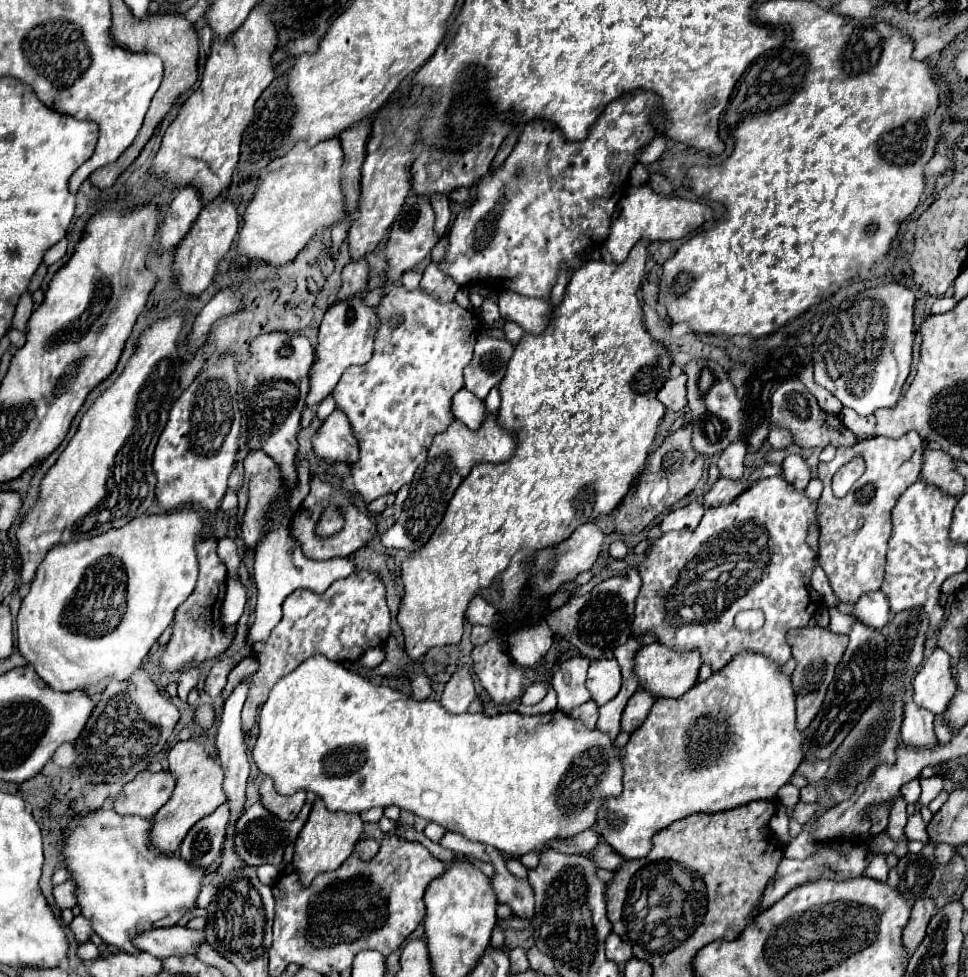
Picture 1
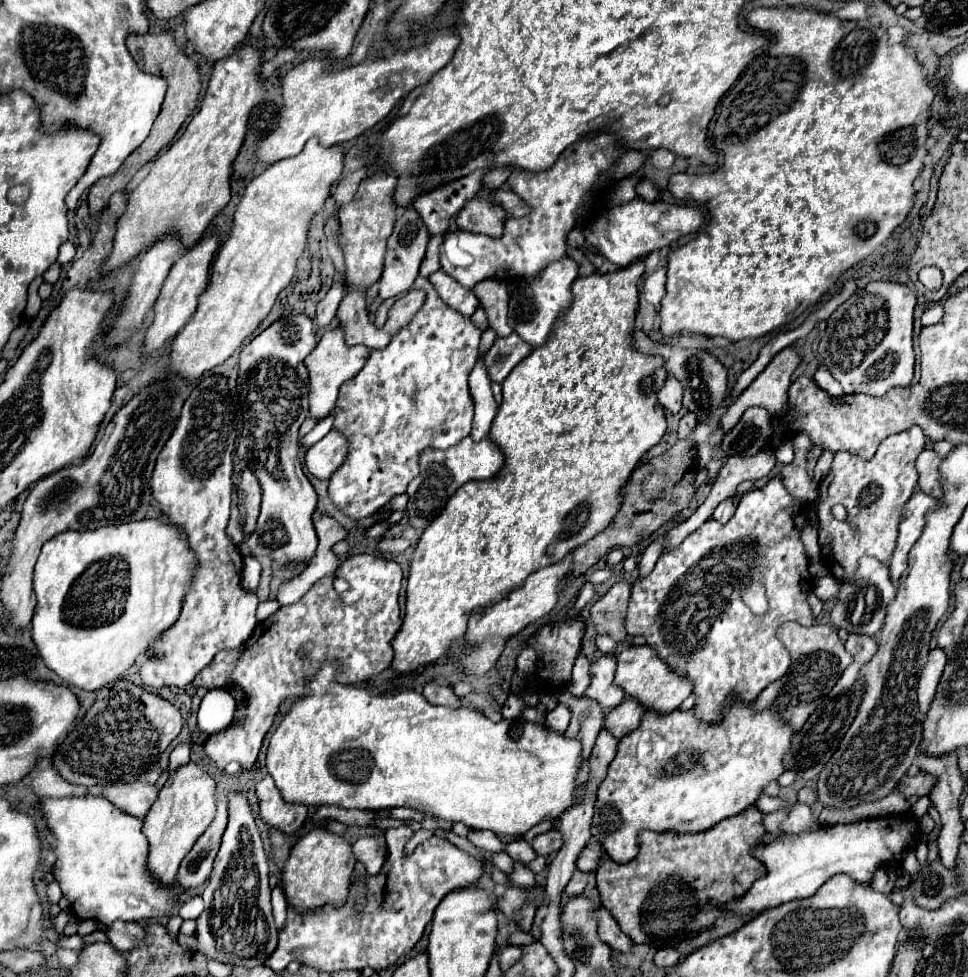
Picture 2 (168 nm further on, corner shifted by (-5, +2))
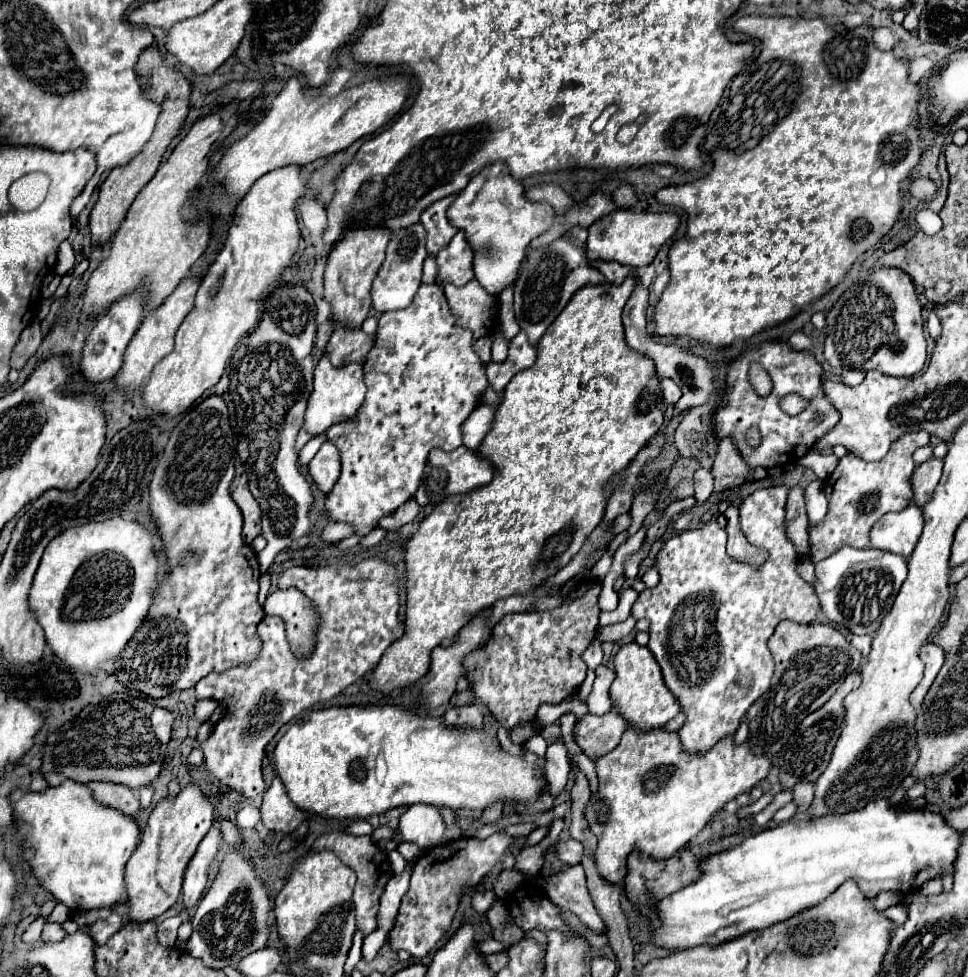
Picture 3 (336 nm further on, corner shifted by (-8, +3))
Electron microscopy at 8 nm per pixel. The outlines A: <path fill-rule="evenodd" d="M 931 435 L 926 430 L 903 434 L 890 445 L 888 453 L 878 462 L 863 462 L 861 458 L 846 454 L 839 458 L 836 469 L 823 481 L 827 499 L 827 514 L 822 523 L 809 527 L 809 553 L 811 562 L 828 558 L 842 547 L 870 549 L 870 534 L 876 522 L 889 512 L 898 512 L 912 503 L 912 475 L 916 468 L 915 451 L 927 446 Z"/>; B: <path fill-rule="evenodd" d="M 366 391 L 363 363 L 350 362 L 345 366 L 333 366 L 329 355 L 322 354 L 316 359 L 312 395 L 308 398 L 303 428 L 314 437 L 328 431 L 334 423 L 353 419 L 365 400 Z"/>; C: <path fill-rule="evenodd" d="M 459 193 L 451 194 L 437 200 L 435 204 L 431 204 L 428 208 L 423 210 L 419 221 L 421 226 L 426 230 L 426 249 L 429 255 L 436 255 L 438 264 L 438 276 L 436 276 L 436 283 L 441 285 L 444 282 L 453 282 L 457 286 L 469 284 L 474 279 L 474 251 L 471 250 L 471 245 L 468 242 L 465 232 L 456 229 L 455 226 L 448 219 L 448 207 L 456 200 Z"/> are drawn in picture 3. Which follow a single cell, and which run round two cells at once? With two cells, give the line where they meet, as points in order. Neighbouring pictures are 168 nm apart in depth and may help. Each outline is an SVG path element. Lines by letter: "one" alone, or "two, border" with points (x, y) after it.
A: one
B: one
C: two, border (459, 231), (448, 243), (437, 255)

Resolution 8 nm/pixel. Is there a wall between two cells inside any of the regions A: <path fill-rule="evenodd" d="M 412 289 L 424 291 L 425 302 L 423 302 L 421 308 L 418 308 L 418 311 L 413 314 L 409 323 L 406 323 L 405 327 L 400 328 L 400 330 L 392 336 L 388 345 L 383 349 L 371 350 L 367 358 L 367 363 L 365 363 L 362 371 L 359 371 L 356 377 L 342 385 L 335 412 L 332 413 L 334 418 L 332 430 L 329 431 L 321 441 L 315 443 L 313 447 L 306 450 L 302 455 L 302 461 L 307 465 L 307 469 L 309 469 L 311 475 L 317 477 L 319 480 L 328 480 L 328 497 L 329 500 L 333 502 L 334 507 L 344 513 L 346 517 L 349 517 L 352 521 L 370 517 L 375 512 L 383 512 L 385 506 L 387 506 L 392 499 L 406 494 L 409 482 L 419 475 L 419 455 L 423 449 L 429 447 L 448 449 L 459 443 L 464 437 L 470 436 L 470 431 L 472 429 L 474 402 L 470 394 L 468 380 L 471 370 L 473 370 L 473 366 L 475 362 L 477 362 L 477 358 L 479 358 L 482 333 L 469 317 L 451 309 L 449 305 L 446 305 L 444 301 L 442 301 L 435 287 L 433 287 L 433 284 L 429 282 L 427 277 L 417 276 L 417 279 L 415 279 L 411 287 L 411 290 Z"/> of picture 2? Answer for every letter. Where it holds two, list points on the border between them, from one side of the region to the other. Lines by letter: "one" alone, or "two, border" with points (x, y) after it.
A: two, border (332, 430), (336, 430), (346, 440), (347, 451), (344, 460), (330, 475), (328, 480)

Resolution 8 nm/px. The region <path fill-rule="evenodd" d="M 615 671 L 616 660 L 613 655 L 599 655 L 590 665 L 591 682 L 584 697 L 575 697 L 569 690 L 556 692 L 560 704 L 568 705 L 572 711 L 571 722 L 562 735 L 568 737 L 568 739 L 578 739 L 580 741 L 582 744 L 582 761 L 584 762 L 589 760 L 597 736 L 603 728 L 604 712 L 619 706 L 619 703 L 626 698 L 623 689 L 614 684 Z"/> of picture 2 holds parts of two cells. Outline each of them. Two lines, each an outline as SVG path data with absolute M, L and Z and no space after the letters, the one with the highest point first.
M611 654L599 655L590 665L591 682L584 696L599 703L604 712L619 706L626 698L623 689L614 684L615 671L616 660Z
M569 690L556 692L556 696L560 704L568 705L572 711L571 722L562 735L568 737L568 739L578 739L582 744L582 761L588 761L592 749L595 746L597 736L599 736L599 732L601 732L603 728L604 710L602 706L599 706L599 703L593 701L593 699L589 699L585 696L575 697Z

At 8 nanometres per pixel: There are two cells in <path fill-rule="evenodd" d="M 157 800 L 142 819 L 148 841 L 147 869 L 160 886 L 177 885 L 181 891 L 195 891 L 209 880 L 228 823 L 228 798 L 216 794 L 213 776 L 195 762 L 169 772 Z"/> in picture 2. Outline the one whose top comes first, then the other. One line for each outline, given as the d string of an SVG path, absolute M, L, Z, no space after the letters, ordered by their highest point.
M195 762L168 774L157 800L142 819L142 830L148 841L147 869L160 886L166 887L177 885L177 872L183 859L215 818L217 798L213 776Z
M218 795L216 814L207 830L183 859L177 872L177 887L181 891L195 891L209 880L211 870L228 823L228 798Z

